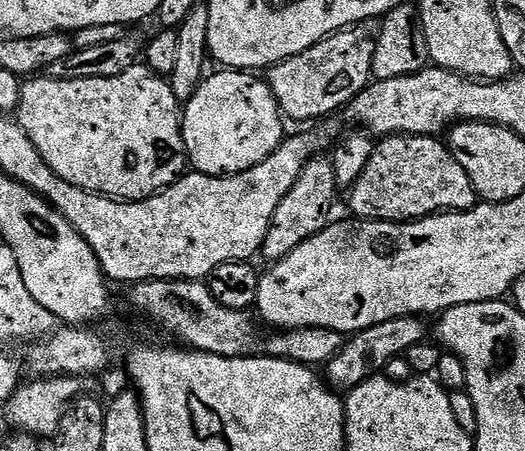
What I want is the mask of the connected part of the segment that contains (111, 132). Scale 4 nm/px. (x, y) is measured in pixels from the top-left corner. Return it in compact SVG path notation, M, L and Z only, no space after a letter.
M137 64L122 76L110 76L109 78L49 78L47 76L36 76L25 81L20 88L20 108L18 111L18 121L20 127L34 140L34 148L42 152L42 160L50 164L50 168L62 180L70 180L78 188L88 190L92 194L104 194L108 198L114 198L122 202L137 202L143 198L149 198L159 194L161 190L172 186L179 178L184 177L186 167L189 165L188 153L184 147L184 137L182 136L182 102L177 98L171 85L161 75L155 74L146 64Z

